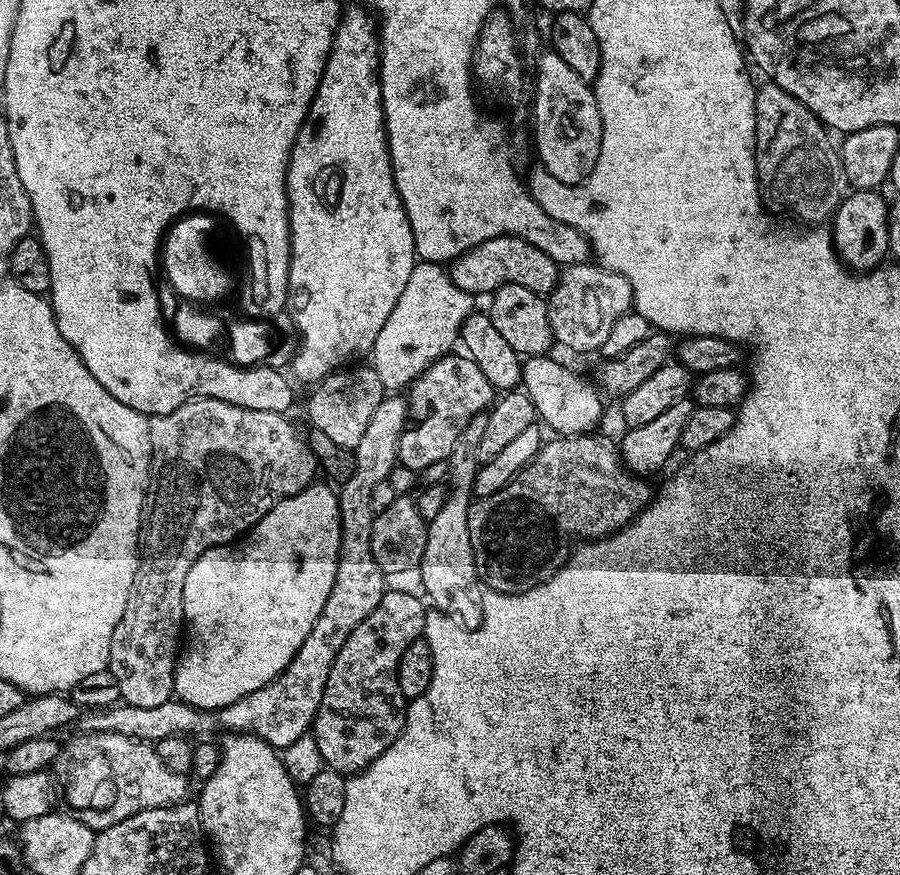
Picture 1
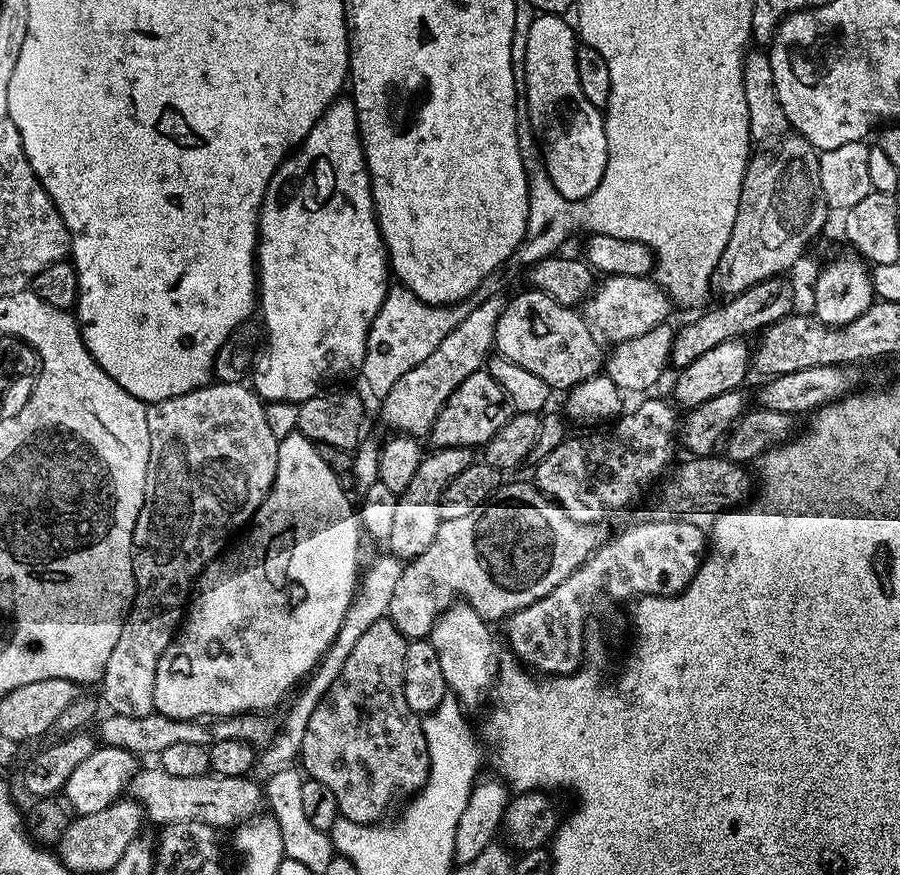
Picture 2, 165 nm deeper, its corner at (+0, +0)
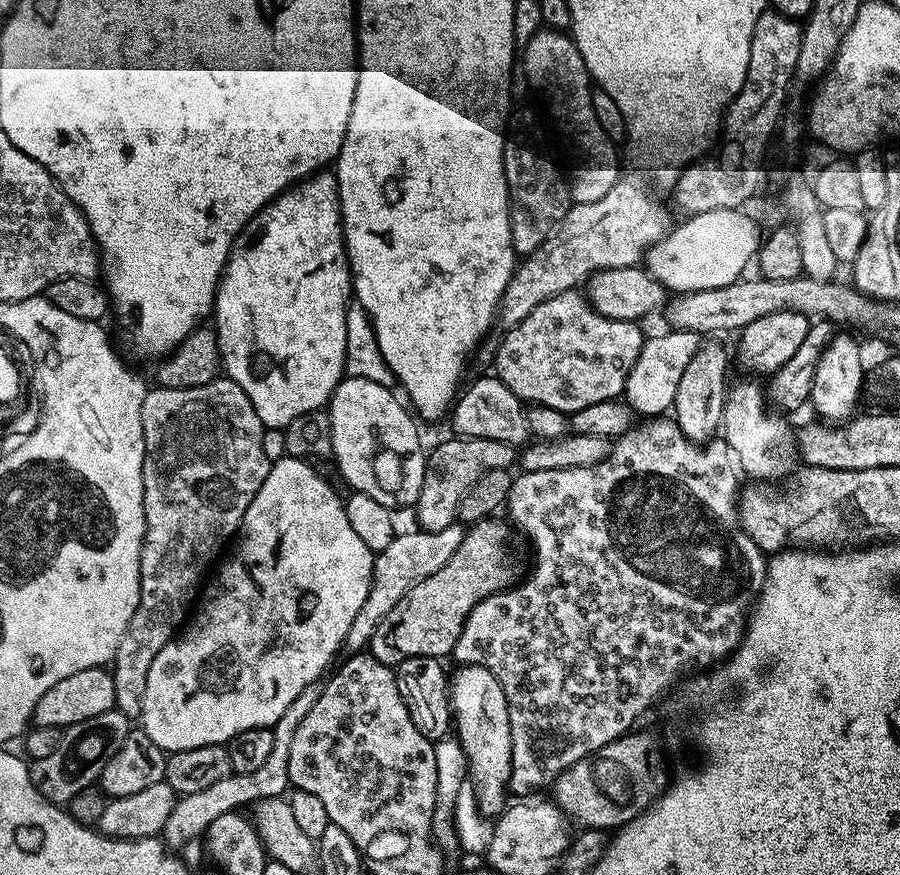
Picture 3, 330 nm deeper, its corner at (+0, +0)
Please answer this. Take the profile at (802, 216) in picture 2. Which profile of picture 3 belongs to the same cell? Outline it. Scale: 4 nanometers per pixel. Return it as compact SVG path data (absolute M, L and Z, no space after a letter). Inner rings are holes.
M705 341L691 358L678 382L672 414L684 436L692 443L707 443L715 437L723 423L728 389L727 372L728 354L725 348L718 342Z

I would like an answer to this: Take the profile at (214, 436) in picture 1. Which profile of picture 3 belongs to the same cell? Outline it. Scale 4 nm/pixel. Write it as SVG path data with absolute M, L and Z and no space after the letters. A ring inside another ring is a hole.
M217 378L209 382L208 385L194 386L192 389L172 389L159 386L148 388L146 398L142 402L142 434L144 435L144 469L142 470L142 486L144 487L144 545L140 555L140 597L138 598L138 610L134 610L134 618L130 618L130 626L126 626L126 634L122 634L122 642L118 642L116 656L110 665L110 671L114 678L115 711L126 714L129 718L139 717L142 710L142 694L146 694L146 678L150 674L150 665L154 662L154 658L158 658L158 650L162 650L162 646L170 643L177 633L181 631L182 625L185 623L186 617L197 599L198 589L201 587L206 573L213 567L212 559L219 554L220 547L228 539L231 541L237 535L240 522L243 520L250 502L254 502L254 494L258 494L262 482L266 482L266 474L268 473L270 462L266 458L266 453L262 450L262 438L265 431L264 423L258 418L250 398L246 398L242 386L238 386L233 380Z

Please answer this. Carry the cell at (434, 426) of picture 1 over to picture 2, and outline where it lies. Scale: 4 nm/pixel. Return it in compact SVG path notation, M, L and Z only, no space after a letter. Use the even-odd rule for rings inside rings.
M487 370L470 374L470 378L466 378L466 382L462 382L454 394L450 394L446 406L442 406L430 433L431 447L479 449L488 444L490 438L502 430L502 426L506 426L509 415L510 405L506 394L502 386L494 382L492 375Z

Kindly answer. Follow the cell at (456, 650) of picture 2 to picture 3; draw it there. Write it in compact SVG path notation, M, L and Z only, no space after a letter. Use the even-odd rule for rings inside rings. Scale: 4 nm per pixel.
M466 664L455 670L457 672L453 671L450 676L454 736L464 751L466 772L477 798L477 806L482 815L495 818L509 803L512 783L512 735L506 690L502 690L502 682L494 678L489 668Z

